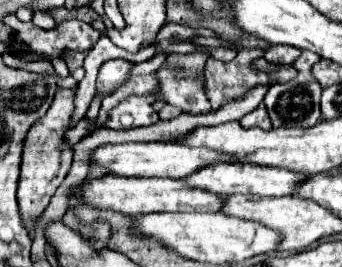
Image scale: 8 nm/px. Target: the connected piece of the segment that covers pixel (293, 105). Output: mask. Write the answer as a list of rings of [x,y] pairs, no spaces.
[[[302,50],[300,58],[294,62],[294,68],[298,70],[298,76],[290,82],[284,84],[272,84],[268,94],[264,96],[264,104],[268,108],[270,120],[272,120],[272,128],[280,128],[280,126],[300,126],[300,128],[308,128],[314,126],[320,120],[320,84],[310,76],[310,68],[314,66],[314,62],[320,62],[322,58],[310,50]]]

